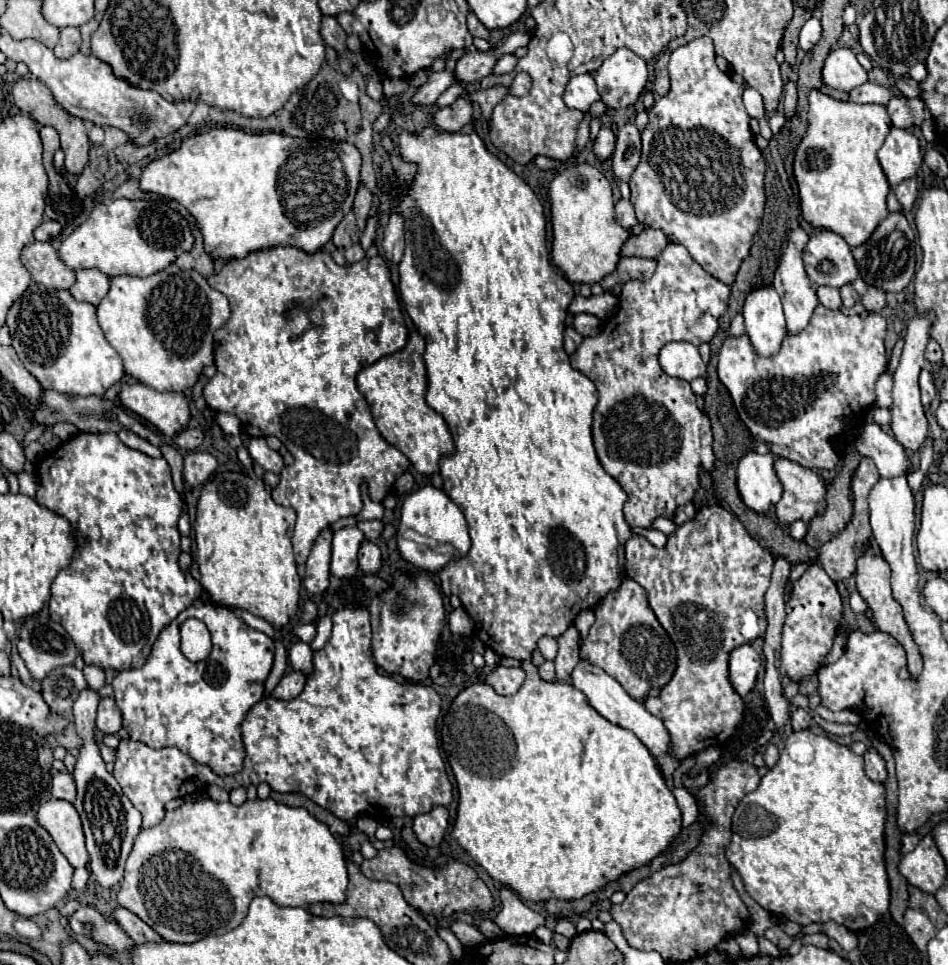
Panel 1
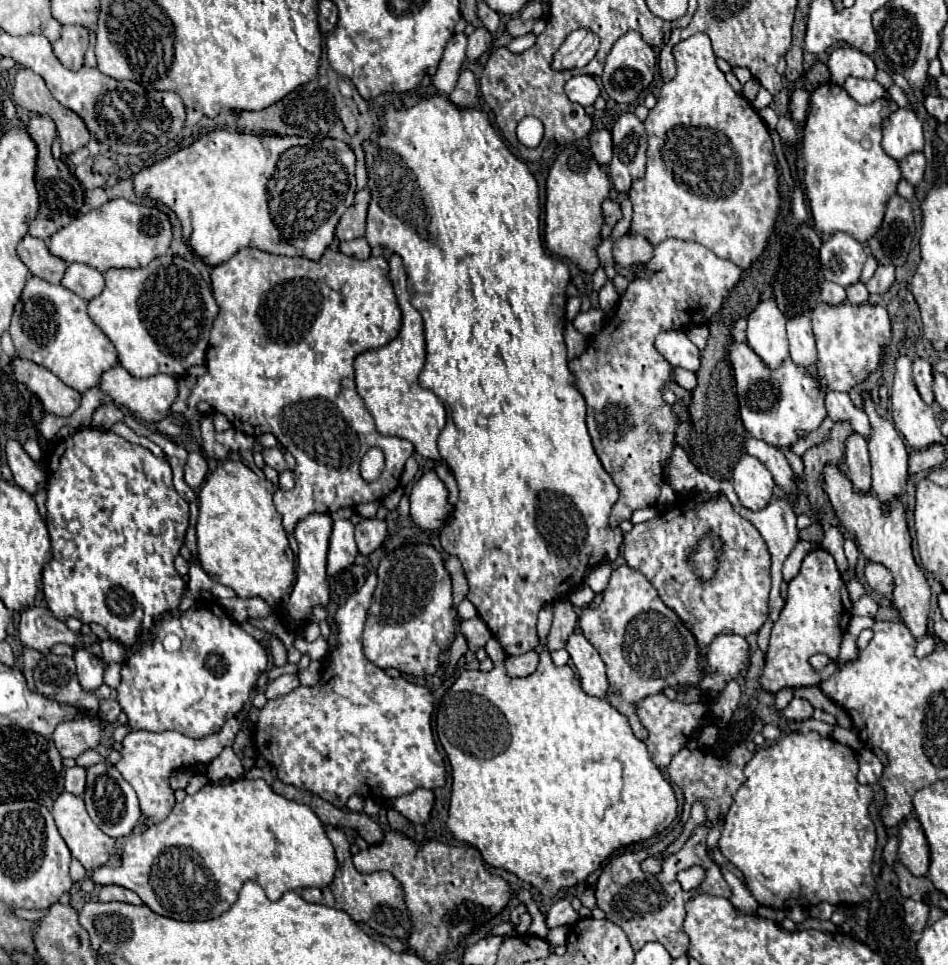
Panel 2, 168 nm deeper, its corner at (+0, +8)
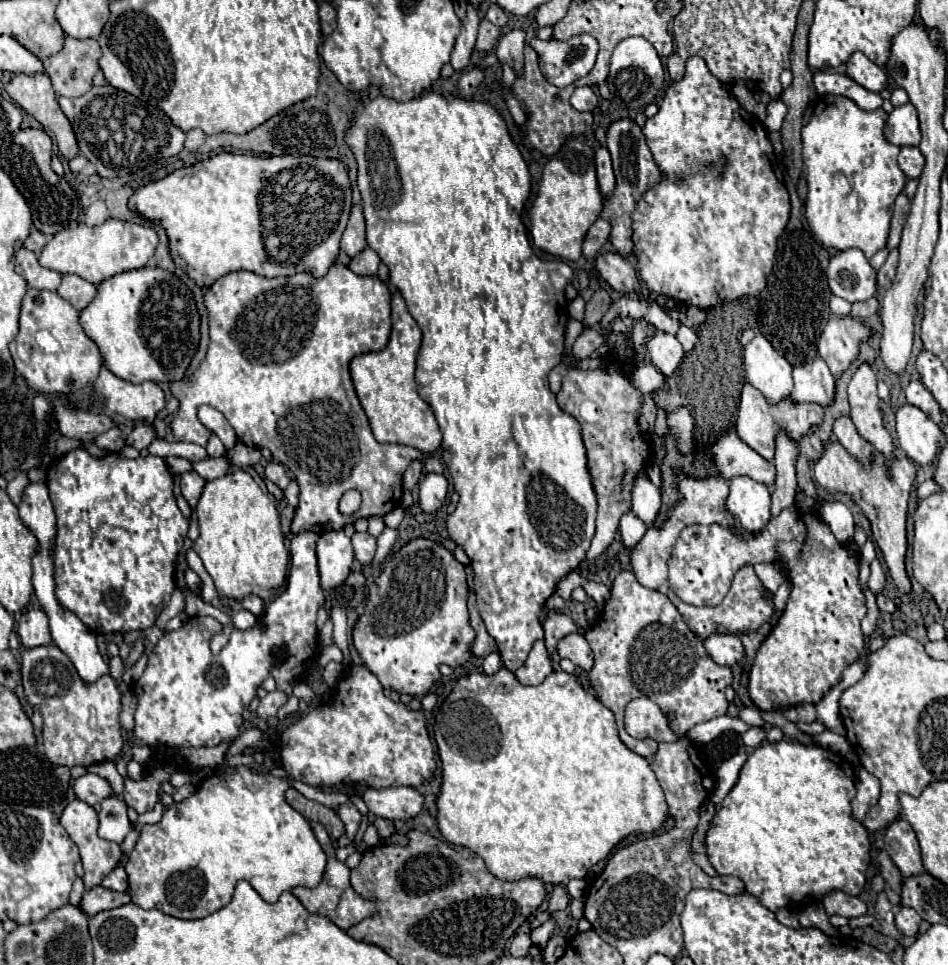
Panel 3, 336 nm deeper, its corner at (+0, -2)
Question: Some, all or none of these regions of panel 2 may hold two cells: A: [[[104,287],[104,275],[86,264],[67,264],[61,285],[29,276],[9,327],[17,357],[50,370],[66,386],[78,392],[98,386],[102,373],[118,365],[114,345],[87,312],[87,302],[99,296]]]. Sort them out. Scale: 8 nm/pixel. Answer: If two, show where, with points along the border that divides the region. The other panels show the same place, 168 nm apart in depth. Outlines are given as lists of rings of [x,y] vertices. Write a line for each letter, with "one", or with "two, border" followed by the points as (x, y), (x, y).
A: two, border (60, 285), (79, 295), (86, 303)

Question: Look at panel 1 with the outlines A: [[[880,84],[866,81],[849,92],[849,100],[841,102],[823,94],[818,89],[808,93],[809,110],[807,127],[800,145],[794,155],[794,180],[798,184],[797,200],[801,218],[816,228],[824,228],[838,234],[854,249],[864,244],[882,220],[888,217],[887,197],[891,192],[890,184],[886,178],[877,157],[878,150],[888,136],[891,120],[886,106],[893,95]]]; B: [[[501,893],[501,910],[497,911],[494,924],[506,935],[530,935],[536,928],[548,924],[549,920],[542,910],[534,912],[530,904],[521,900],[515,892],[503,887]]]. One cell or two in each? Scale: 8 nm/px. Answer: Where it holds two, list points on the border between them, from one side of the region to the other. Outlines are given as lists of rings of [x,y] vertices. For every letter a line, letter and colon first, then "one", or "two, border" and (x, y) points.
A: two, border (850, 101), (878, 103), (885, 107)
B: one

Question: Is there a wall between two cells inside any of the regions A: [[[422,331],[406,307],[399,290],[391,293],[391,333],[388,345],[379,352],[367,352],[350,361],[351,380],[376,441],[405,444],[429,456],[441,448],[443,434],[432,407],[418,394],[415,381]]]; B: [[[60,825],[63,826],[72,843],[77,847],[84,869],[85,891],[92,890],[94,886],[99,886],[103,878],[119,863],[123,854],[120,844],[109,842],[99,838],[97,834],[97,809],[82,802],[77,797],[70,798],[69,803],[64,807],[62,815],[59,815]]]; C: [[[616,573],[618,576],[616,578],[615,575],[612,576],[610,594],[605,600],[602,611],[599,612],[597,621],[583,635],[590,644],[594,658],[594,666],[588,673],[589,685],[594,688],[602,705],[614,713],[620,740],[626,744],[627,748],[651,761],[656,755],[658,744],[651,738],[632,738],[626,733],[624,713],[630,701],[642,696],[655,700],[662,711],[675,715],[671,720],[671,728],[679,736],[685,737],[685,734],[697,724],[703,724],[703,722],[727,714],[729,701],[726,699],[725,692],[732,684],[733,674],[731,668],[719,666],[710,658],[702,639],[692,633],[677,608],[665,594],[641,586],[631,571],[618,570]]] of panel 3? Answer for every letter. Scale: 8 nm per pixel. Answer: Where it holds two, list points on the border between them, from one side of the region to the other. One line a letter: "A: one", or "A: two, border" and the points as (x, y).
A: one
B: one
C: one

